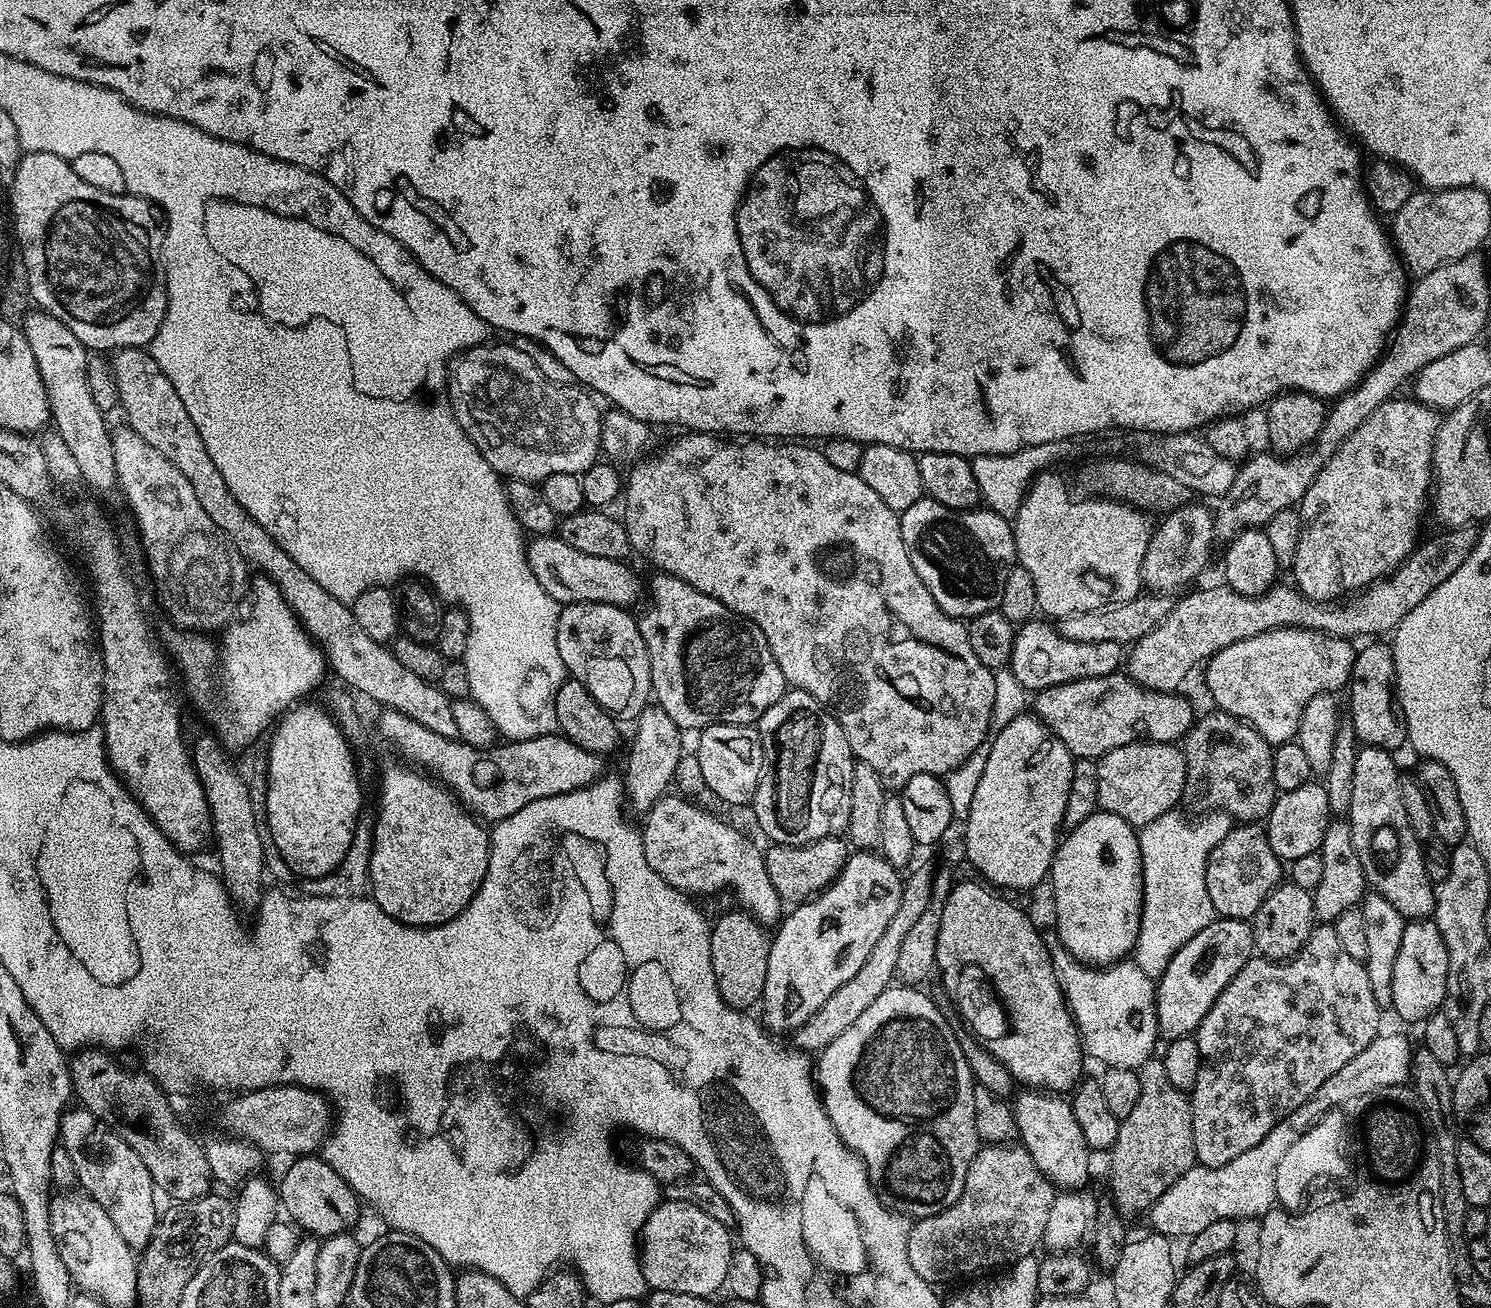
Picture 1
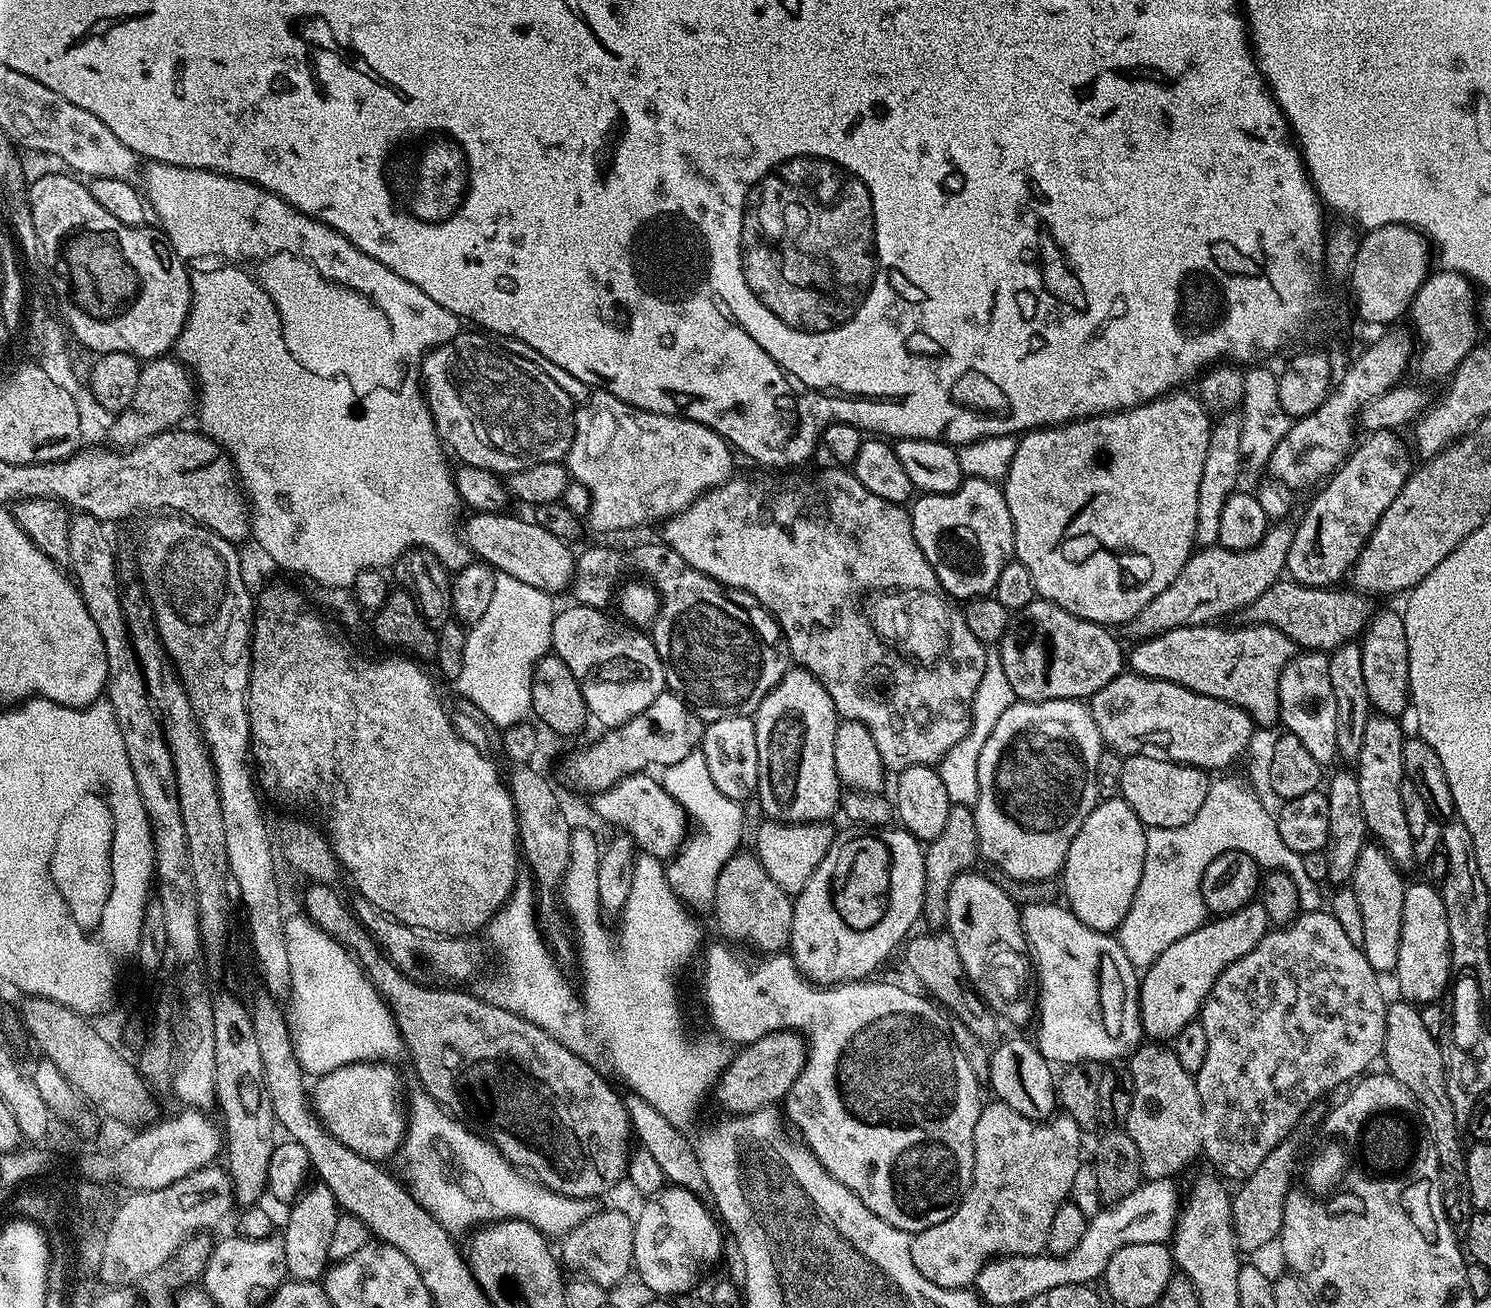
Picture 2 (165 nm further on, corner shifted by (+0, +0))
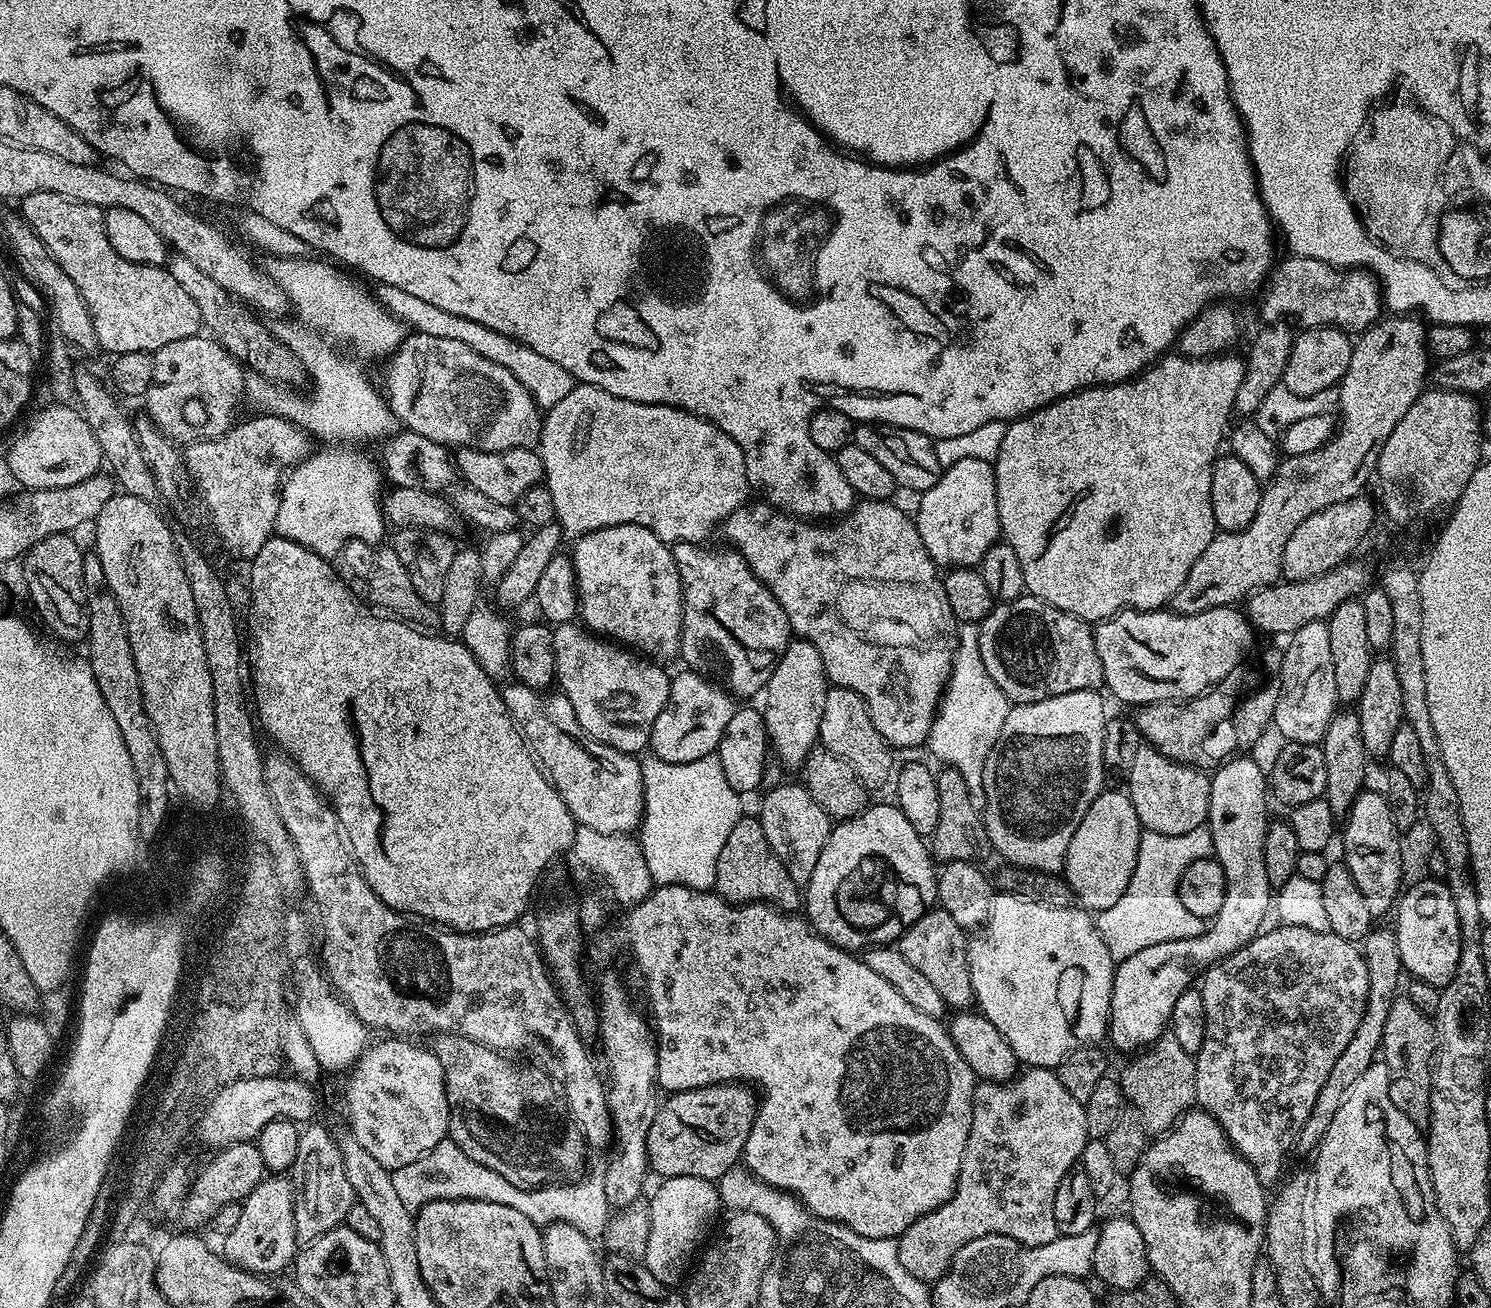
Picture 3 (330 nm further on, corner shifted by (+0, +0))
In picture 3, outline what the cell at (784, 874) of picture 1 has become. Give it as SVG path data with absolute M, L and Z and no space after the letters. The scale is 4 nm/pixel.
M803 783L780 784L772 788L760 800L758 819L762 826L762 834L766 834L766 842L770 842L770 850L786 866L786 874L794 878L794 882L806 886L814 874L814 866L818 866L818 858L822 855L822 846L826 846L828 836L834 827L832 817L814 802L812 795Z

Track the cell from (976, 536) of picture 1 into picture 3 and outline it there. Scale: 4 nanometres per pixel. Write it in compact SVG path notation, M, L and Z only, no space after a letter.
M962 458L962 462L954 462L954 466L943 469L938 478L938 482L934 482L934 486L930 486L930 490L926 490L920 497L920 505L914 511L914 519L916 521L916 529L922 538L922 546L926 546L926 550L930 554L930 558L935 560L937 565L951 566L952 568L970 568L979 565L983 560L986 550L990 550L990 546L994 546L1001 539L1000 519L998 518L998 502L996 501L996 470L989 461L982 458Z

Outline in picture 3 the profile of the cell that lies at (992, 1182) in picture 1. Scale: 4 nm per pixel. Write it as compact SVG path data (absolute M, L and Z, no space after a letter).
M1028 1066L1019 1075L1007 1082L977 1083L972 1095L970 1134L966 1138L966 1150L962 1154L962 1166L960 1167L954 1194L945 1204L938 1206L938 1210L918 1218L918 1222L914 1222L898 1237L898 1258L902 1262L902 1266L906 1266L906 1270L910 1270L910 1274L914 1274L914 1278L925 1282L935 1282L951 1267L952 1259L956 1257L958 1250L962 1250L962 1246L966 1246L966 1242L974 1242L974 1238L986 1238L986 1234L1005 1236L1006 1238L1014 1238L1018 1242L1022 1242L1028 1248L1042 1246L1046 1242L1053 1240L1058 1234L1056 1223L1054 1222L1054 1194L1058 1194L1058 1182L1062 1182L1062 1178L1066 1178L1066 1174L1077 1167L1079 1158L1084 1153L1084 1148L1087 1146L1088 1141L1086 1110L1083 1104L1078 1102L1078 1098L1073 1098L1067 1092L1066 1086L1062 1086L1062 1082L1058 1079L1053 1069Z

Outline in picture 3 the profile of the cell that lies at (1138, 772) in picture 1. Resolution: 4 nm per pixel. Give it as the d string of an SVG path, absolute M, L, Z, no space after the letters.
M1142 746L1134 757L1134 766L1130 766L1126 791L1140 819L1141 829L1173 836L1205 827L1210 810L1211 785L1207 771L1166 758L1151 746Z

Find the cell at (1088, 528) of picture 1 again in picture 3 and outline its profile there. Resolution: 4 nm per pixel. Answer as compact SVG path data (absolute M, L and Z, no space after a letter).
M1165 354L1131 380L1122 380L1119 384L1082 388L1008 424L1006 438L1002 438L1002 450L998 450L994 461L998 518L1003 543L1009 544L1014 554L1018 554L1018 562L1022 565L1024 587L1031 595L1037 596L1039 600L1058 610L1078 617L1079 620L1089 622L1108 620L1117 612L1125 610L1137 612L1160 610L1171 601L1172 595L1180 589L1182 582L1186 582L1190 566L1198 562L1202 550L1210 546L1218 531L1210 502L1212 465L1218 459L1220 444L1222 448L1226 429L1233 419L1231 416L1234 416L1234 398L1238 396L1238 386L1242 386L1244 363L1245 361L1241 357L1240 359L1236 357L1236 354L1207 356L1201 360L1179 354Z

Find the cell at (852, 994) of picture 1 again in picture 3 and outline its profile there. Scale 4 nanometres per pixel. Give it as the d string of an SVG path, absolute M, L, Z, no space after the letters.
M712 1084L710 1087L700 1087L694 1090L680 1091L671 1093L664 1101L657 1107L654 1123L650 1126L650 1131L647 1134L647 1156L651 1171L659 1177L668 1179L670 1177L696 1177L703 1180L711 1180L713 1182L719 1181L732 1167L735 1167L743 1157L743 1152L746 1140L749 1137L750 1130L753 1128L754 1118L756 1117L756 1110L758 1107L758 1098L754 1096L755 1091L748 1086L732 1085L732 1084Z

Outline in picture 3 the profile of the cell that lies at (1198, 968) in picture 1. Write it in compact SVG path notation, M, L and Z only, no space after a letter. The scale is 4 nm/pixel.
M1237 754L1224 761L1211 773L1210 810L1206 826L1212 835L1212 856L1222 866L1226 878L1226 898L1222 910L1212 917L1204 933L1192 939L1158 942L1158 946L1146 946L1138 954L1116 964L1116 973L1112 983L1110 1014L1108 1015L1107 1039L1120 1052L1132 1052L1149 1047L1155 1040L1165 1035L1168 1019L1174 1014L1174 1006L1187 988L1193 987L1192 980L1208 971L1213 964L1223 960L1232 952L1237 952L1252 939L1260 935L1265 927L1264 919L1274 904L1274 889L1270 878L1266 878L1266 858L1264 857L1264 839L1270 823L1268 800L1270 801L1270 784L1262 770L1248 754Z

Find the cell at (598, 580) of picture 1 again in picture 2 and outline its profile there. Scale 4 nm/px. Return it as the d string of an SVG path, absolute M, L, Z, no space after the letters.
M472 512L469 520L462 524L462 539L467 546L469 553L477 561L489 564L495 568L497 573L518 578L518 582L526 582L526 586L534 586L538 590L549 594L557 594L569 587L572 583L572 575L576 569L576 556L568 549L565 541L559 540L550 530L542 530L531 519L523 520L520 516L508 516L498 512Z

